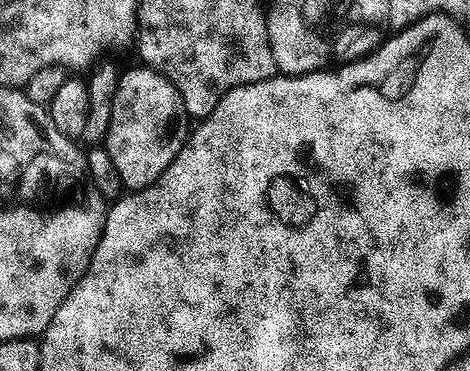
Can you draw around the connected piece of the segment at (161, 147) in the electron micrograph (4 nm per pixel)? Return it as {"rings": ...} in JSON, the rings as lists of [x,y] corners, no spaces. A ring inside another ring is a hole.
{"rings":[[[124,68],[120,72],[119,86],[113,95],[113,115],[109,115],[109,131],[101,142],[127,191],[153,184],[165,167],[173,163],[189,132],[187,108],[177,87],[153,68],[138,68]]]}

